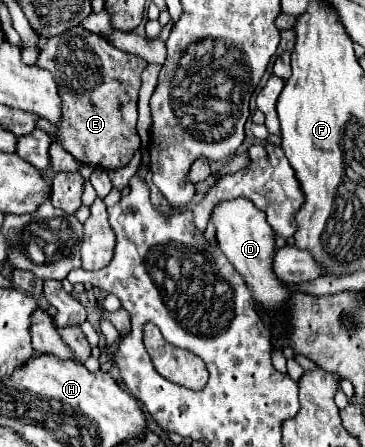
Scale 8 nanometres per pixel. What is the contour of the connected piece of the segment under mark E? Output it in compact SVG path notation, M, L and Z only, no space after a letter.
M78 24L60 36L48 38L36 64L54 76L62 100L62 120L54 124L56 138L52 142L62 144L80 164L102 170L124 168L140 146L136 130L138 90L148 62L118 50L104 36L88 32Z

